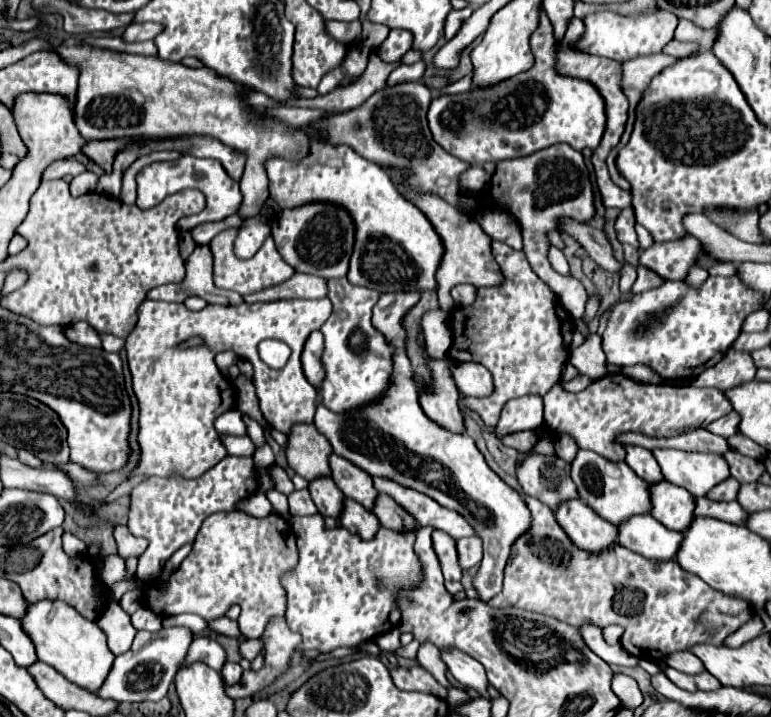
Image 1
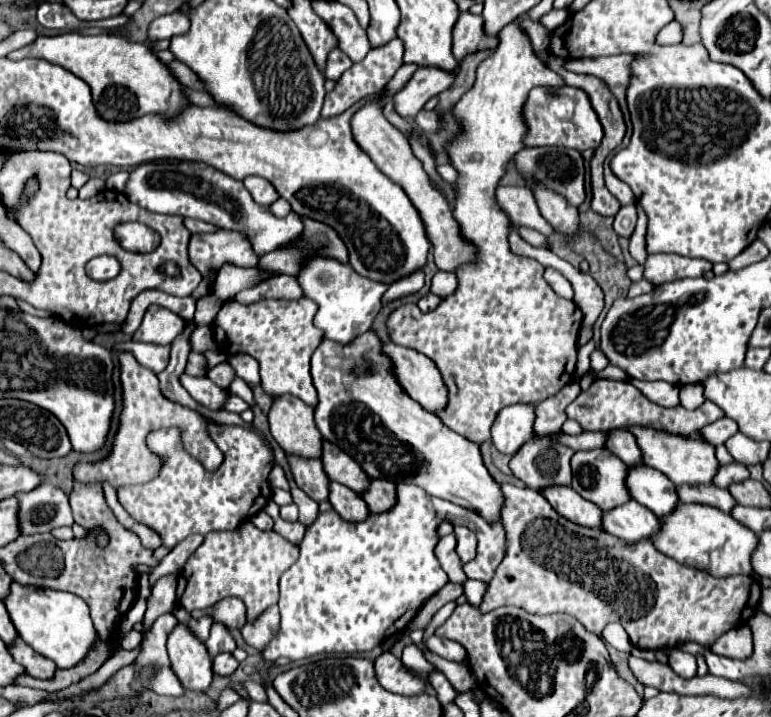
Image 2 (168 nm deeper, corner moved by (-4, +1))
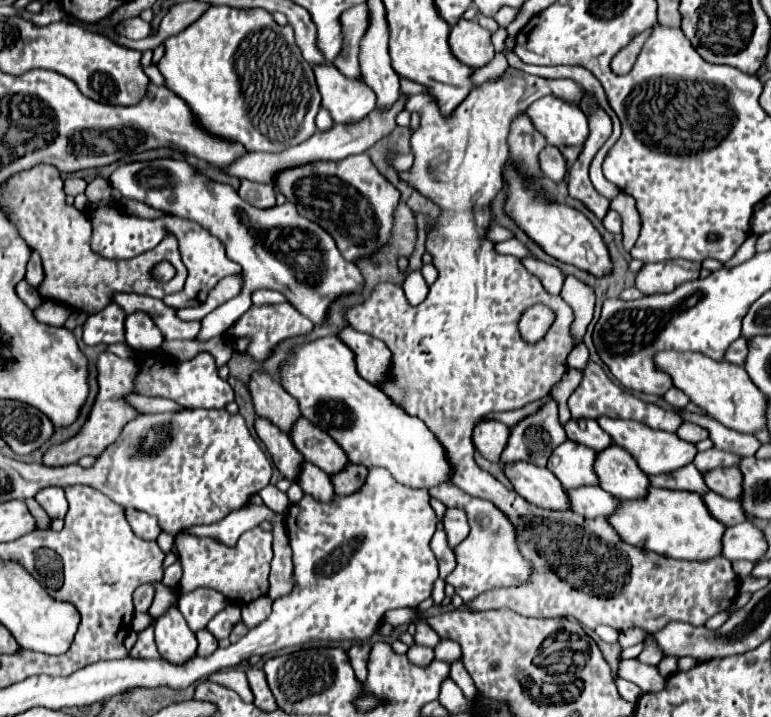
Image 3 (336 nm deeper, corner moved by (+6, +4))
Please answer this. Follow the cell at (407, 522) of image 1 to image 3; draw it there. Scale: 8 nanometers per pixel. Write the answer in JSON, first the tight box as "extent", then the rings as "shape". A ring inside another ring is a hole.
{"extent":[331,462,367,496],"shape":[[[347,462],[347,466],[341,472],[331,476],[331,484],[335,488],[335,494],[345,496],[345,494],[355,492],[357,488],[361,488],[361,484],[365,480],[365,474],[367,474],[367,468],[363,468],[361,464]]]}

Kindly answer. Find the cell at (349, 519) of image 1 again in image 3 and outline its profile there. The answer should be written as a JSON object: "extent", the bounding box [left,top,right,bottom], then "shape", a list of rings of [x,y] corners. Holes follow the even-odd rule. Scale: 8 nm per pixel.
{"extent":[297,462,335,502],"shape":[[[303,462],[303,466],[299,468],[297,484],[301,486],[301,490],[305,494],[311,494],[319,502],[327,502],[335,496],[329,476],[321,468],[315,468],[315,464],[311,464],[311,462]]]}

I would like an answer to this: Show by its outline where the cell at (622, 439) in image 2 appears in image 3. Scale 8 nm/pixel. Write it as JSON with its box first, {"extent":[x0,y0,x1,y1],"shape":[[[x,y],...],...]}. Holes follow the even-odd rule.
{"extent":[565,418,611,452],"shape":[[[571,418],[567,424],[565,424],[565,432],[567,432],[567,438],[573,440],[573,442],[579,442],[579,444],[587,444],[589,448],[601,452],[603,448],[607,448],[607,444],[611,444],[611,436],[607,436],[607,432],[603,432],[595,420],[591,418],[581,418],[581,420],[575,420]]]}

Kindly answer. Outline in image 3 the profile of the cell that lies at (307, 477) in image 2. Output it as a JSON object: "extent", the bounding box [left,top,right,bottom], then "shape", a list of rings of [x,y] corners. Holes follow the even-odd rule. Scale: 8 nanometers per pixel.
{"extent":[255,416,303,482],"shape":[[[261,416],[255,418],[255,430],[261,442],[265,444],[267,452],[271,454],[273,464],[281,470],[281,474],[287,480],[295,482],[303,456],[299,456],[297,448],[291,444],[291,438],[283,430],[279,430],[275,424],[271,424],[267,418],[261,418]]]}

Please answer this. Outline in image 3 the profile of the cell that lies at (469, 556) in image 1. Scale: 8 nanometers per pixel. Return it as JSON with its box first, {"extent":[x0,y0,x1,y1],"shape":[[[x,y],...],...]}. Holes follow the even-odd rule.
{"extent":[443,508,469,548],"shape":[[[447,508],[445,516],[443,516],[443,528],[447,532],[451,548],[455,548],[459,542],[463,542],[467,538],[467,532],[469,532],[465,510],[461,510],[461,508]]]}

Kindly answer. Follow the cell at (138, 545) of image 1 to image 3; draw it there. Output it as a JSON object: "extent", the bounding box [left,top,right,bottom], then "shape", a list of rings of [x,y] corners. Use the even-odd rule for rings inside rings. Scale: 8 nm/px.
{"extent":[127,510,161,540],"shape":[[[127,510],[127,522],[131,524],[133,532],[143,538],[143,540],[155,540],[159,534],[161,534],[161,528],[159,528],[159,522],[155,516],[149,516],[141,510]]]}

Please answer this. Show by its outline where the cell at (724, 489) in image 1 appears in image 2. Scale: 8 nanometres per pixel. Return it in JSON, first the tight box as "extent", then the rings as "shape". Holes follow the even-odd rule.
{"extent":[713,463,749,489],"shape":[[[741,463],[721,465],[719,467],[719,473],[713,479],[713,485],[721,487],[721,489],[727,489],[729,483],[737,483],[737,481],[743,481],[747,477],[749,477],[749,469],[745,465],[741,465]]]}

